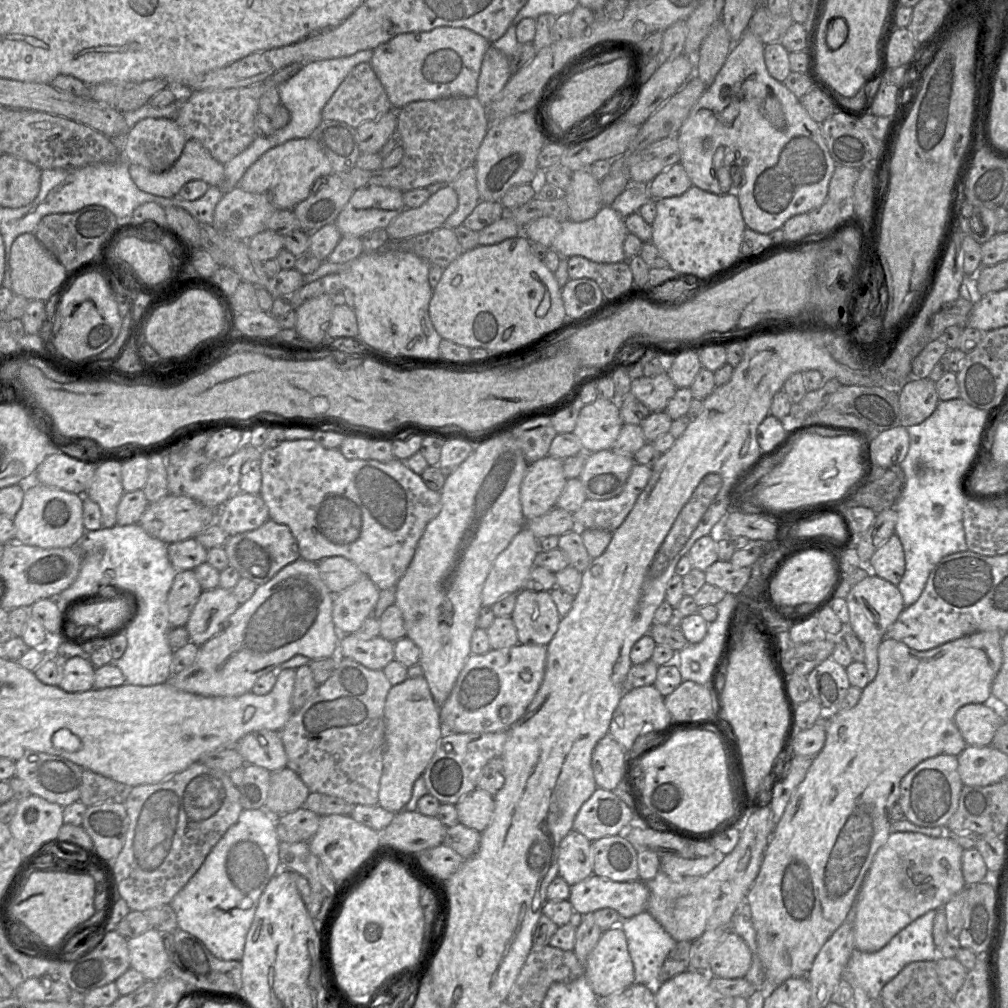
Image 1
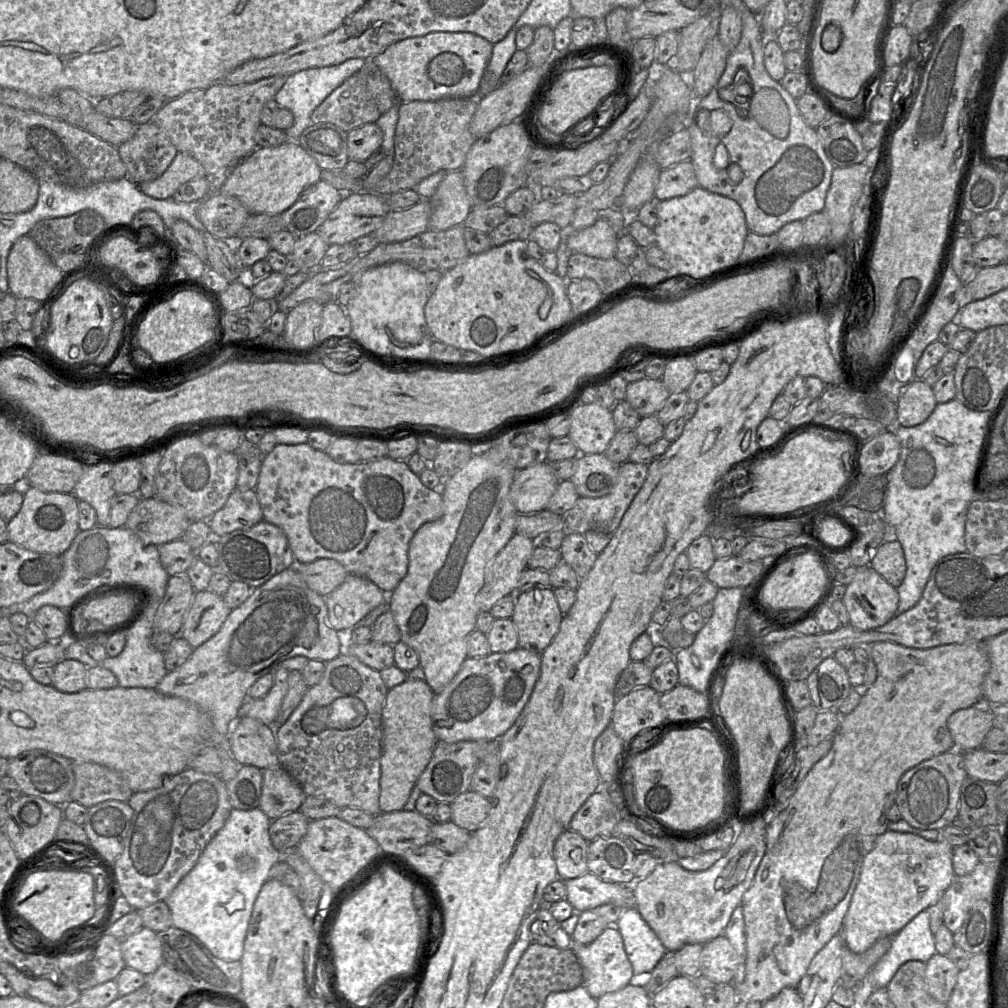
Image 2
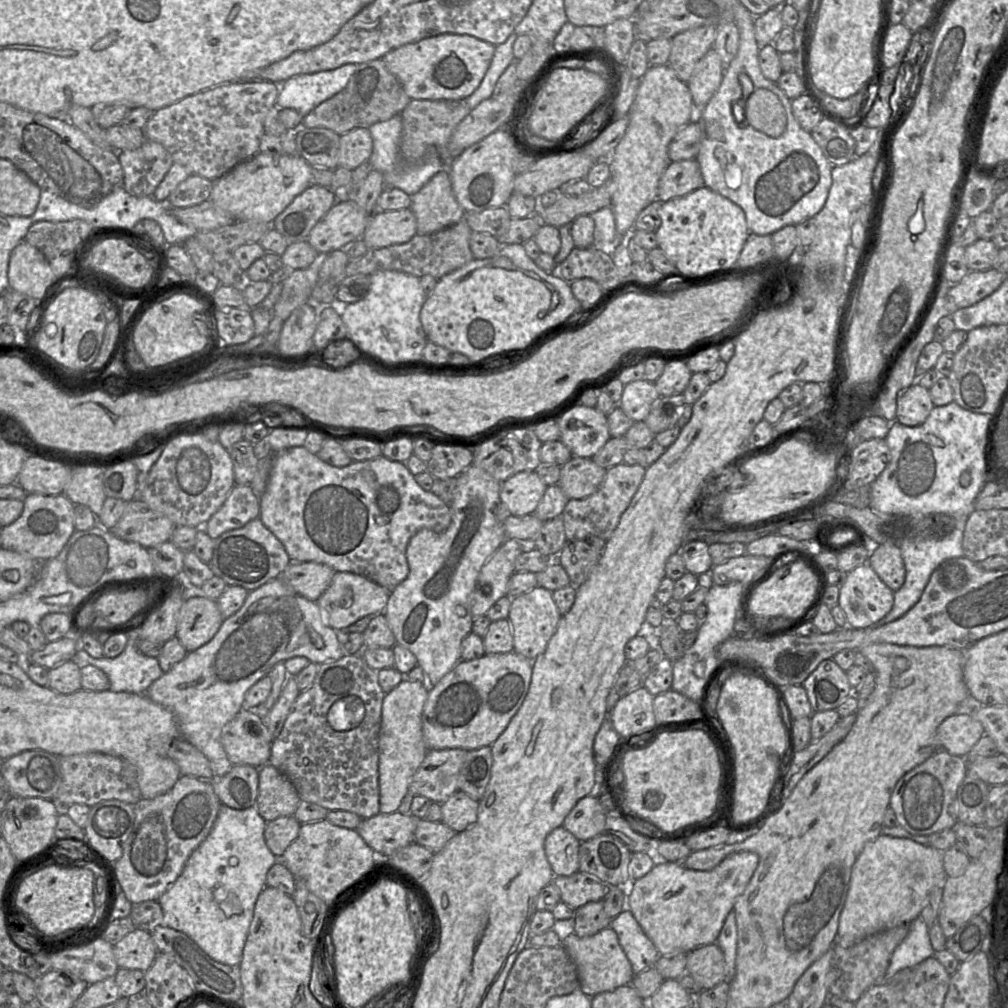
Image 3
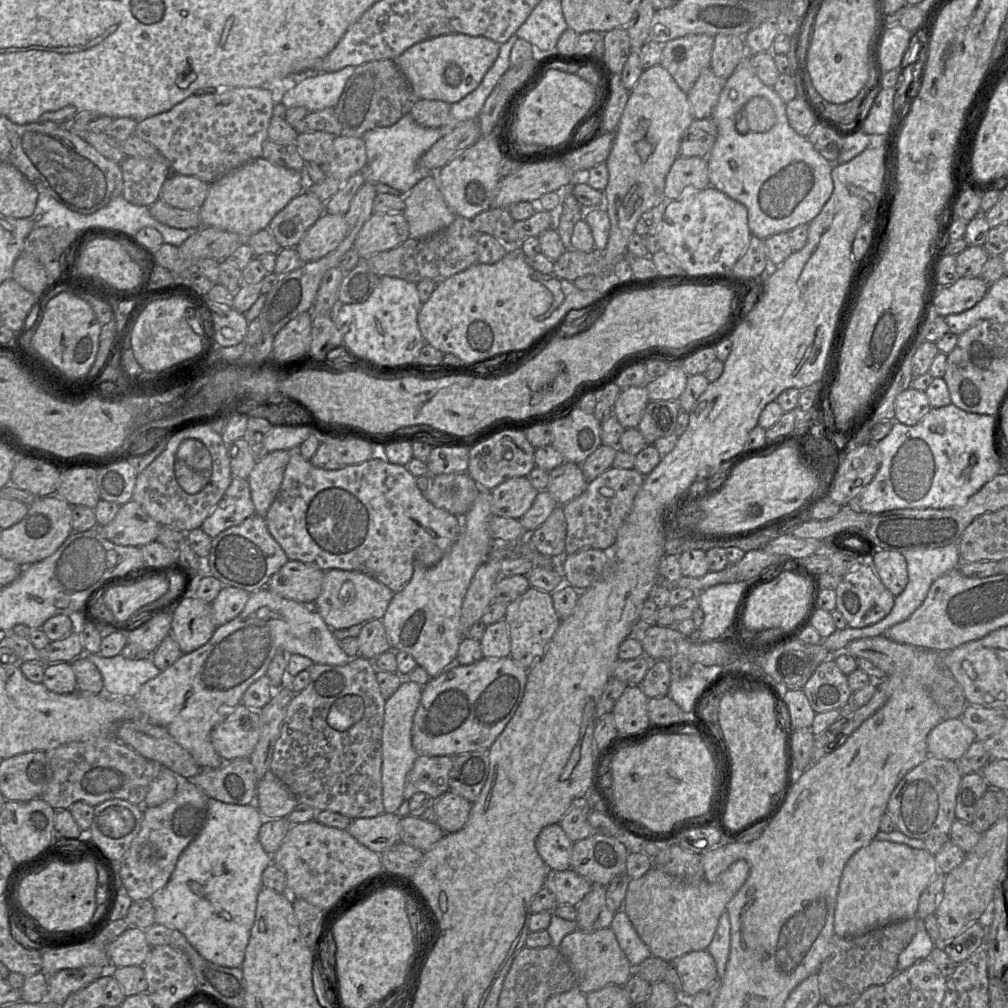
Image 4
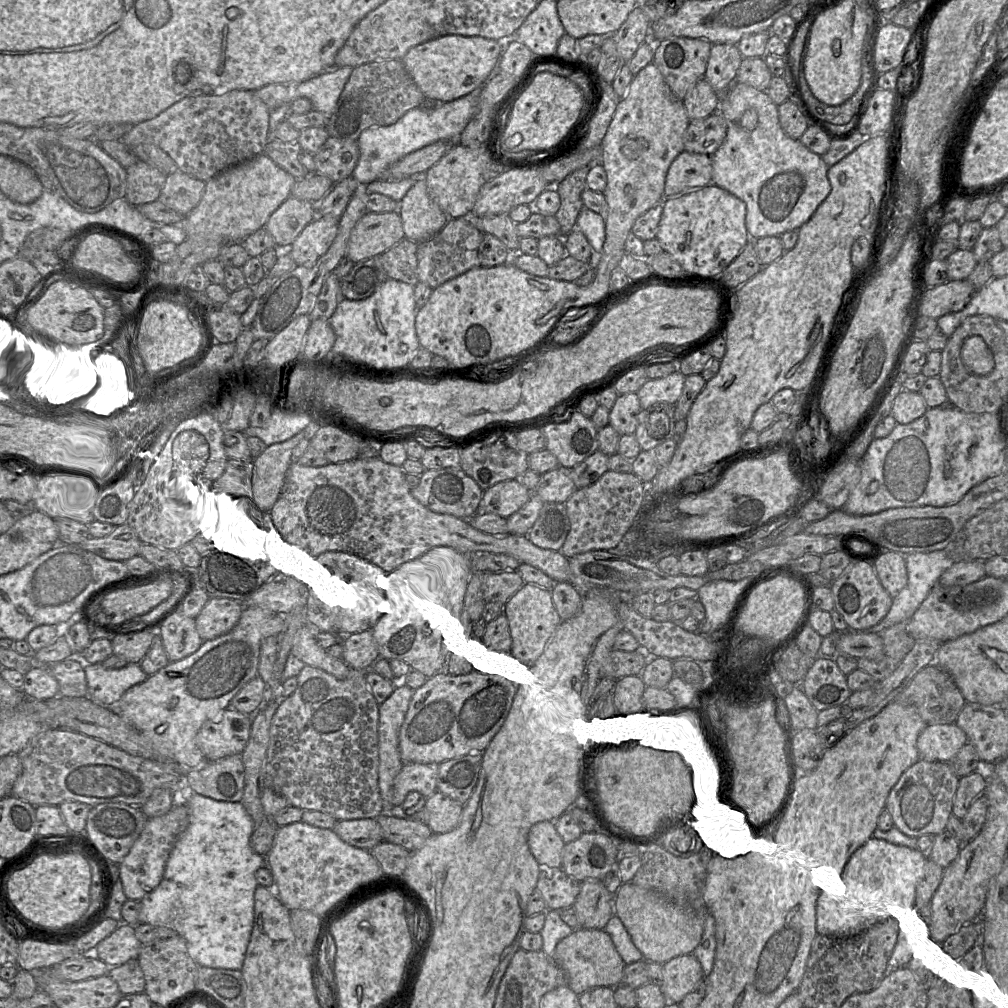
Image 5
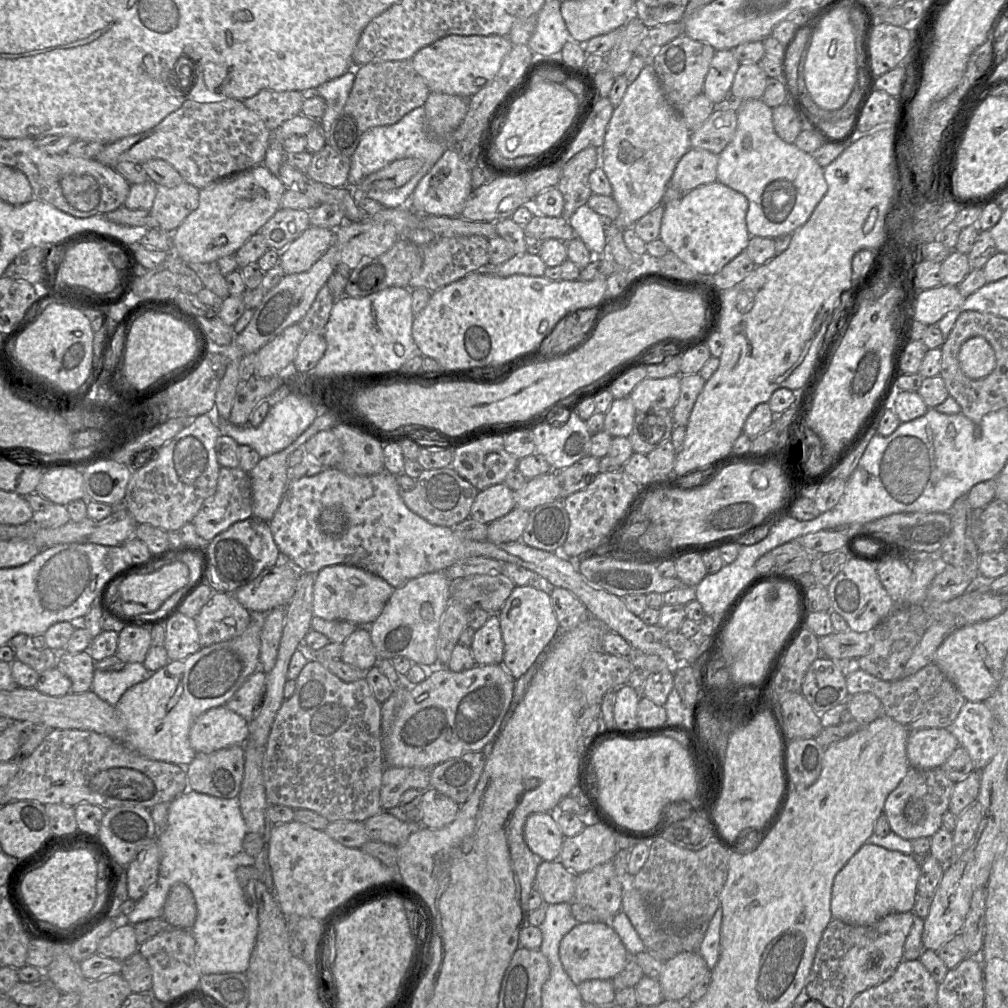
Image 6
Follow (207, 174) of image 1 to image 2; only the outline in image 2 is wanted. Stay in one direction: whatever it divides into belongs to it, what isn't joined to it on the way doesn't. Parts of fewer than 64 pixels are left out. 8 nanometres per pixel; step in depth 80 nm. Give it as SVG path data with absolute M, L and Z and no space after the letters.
M177 153L167 170L157 179L138 185L140 191L155 199L172 198L176 190L193 178L206 177L202 164L191 154Z

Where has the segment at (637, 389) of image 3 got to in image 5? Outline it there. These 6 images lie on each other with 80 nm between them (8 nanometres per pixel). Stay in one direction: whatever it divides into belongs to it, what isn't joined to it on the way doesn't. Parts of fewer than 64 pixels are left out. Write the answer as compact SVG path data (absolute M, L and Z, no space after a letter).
M637 393L619 394L609 413L609 425L619 435L634 434L637 426L637 414L641 411Z

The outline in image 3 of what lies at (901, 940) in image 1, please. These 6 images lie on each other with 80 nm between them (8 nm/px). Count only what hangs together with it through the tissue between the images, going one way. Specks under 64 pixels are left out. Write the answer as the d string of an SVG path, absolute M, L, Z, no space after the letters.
M919 915L910 922L907 936L894 949L883 980L889 980L903 968L918 965L933 953L928 926Z

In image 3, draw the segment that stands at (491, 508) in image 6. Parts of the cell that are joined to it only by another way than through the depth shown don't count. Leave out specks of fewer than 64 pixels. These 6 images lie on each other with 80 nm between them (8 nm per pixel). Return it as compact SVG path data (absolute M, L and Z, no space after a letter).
M521 471L502 482L500 499L511 515L524 516L536 510L547 487L536 471Z

